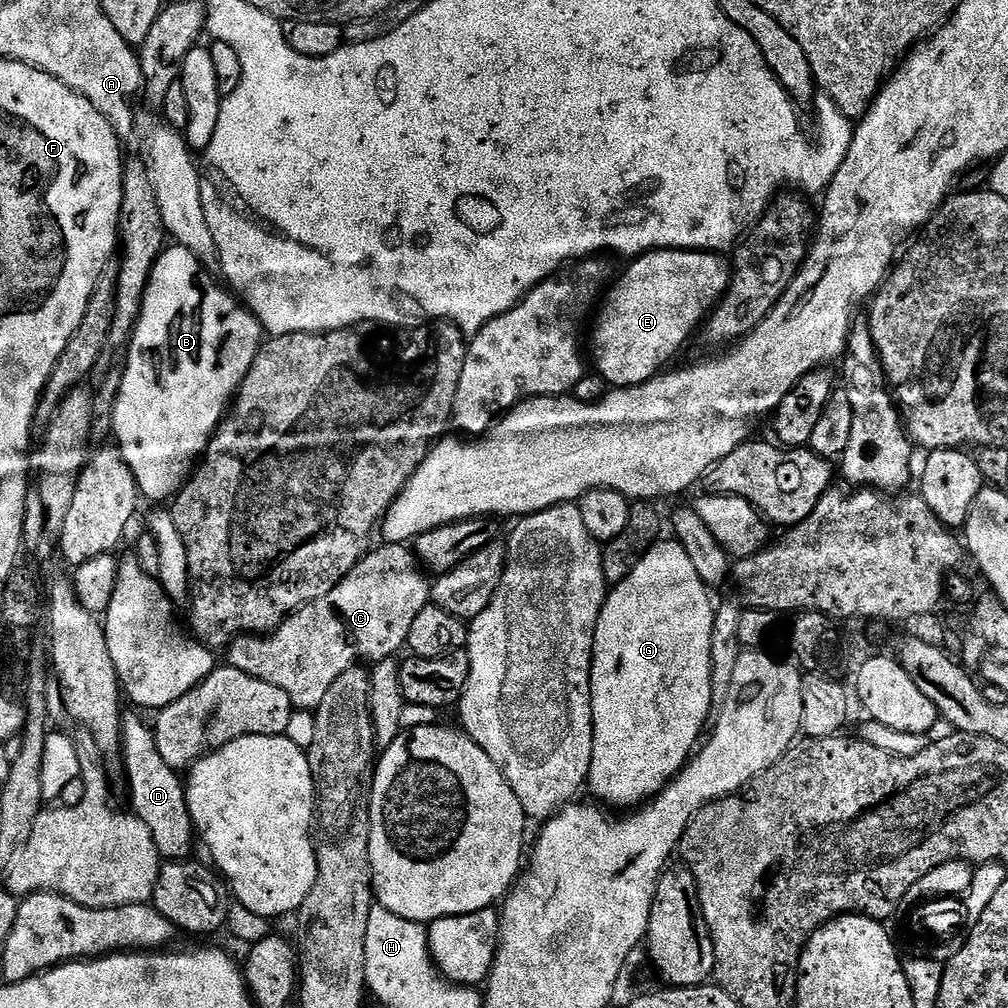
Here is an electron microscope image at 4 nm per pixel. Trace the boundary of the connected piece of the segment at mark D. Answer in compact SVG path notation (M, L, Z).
M125 715L122 729L122 761L128 774L129 790L132 794L131 811L136 813L150 830L154 846L165 861L187 860L193 854L192 847L198 844L198 833L188 805L185 781L177 769L171 768L162 758L156 745L155 731L140 716Z

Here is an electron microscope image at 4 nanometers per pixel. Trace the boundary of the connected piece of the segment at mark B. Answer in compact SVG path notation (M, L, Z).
M165 247L163 254L156 259L156 265L150 274L150 282L144 295L144 304L140 308L140 321L136 323L136 330L132 333L130 343L126 348L128 365L122 368L120 393L116 399L112 430L122 458L134 474L136 484L140 488L141 497L147 499L149 496L152 500L165 500L165 502L168 502L183 488L185 480L193 471L198 458L203 457L208 444L212 441L212 436L216 433L216 427L224 419L236 393L239 392L240 383L246 378L246 374L256 357L256 352L260 349L262 343L262 329L259 319L223 283L220 283L221 285L216 284L216 280L212 276L215 275L205 268L202 261L194 258L194 254L189 248Z

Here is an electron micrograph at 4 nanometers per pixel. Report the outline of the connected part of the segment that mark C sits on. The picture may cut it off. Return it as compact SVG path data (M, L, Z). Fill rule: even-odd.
M387 542L381 545L381 548L373 547L358 566L354 566L354 570L350 570L350 574L346 574L334 590L330 590L330 594L304 604L273 632L236 637L226 649L227 663L242 670L242 674L250 674L250 678L258 678L262 682L270 682L270 686L286 690L293 709L314 710L322 698L326 698L330 686L334 686L346 670L357 667L358 662L377 662L395 657L396 651L408 643L414 618L418 618L418 614L430 603L430 580L411 547Z

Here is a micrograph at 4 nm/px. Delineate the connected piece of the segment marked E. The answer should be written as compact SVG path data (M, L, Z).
M662 248L635 257L629 263L632 265L621 274L620 281L607 289L595 313L597 316L596 325L592 328L592 360L596 363L595 371L598 375L616 390L627 390L661 375L662 370L671 365L668 363L675 358L676 351L691 338L692 331L699 324L701 327L705 323L710 310L723 300L728 291L730 264L724 258L714 252L682 248Z

